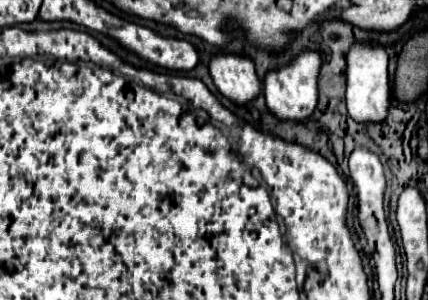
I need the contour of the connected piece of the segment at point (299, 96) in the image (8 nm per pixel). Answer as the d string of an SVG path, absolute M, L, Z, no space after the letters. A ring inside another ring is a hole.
M306 51L300 53L290 65L280 67L280 71L270 71L264 79L264 97L266 97L266 107L268 111L278 119L278 121L294 121L300 123L308 119L318 103L318 71L322 67L322 57L316 51Z

